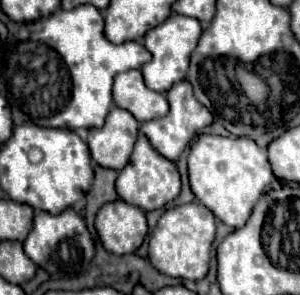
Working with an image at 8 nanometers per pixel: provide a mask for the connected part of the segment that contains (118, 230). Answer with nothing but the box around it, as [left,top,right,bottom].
[95,200,147,256]

